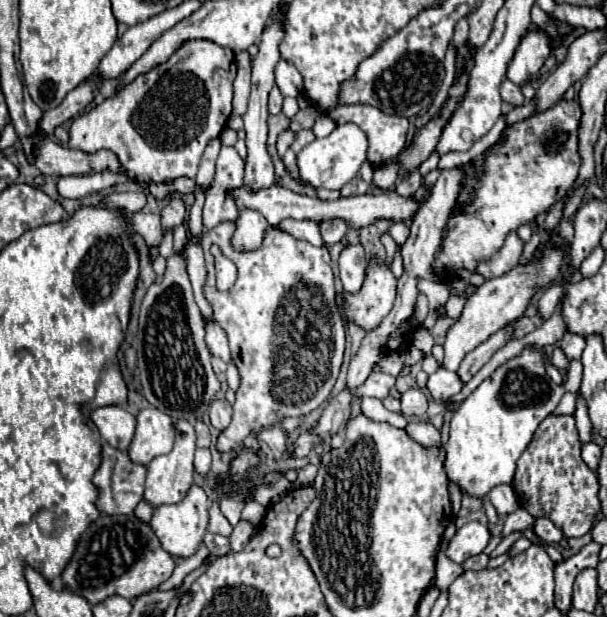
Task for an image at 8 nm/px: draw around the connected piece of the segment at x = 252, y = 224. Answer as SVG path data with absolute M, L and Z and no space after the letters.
M240 209L234 225L236 229L230 243L236 251L256 251L262 245L266 231L270 229L270 223L266 223L266 219L258 215L258 211L250 209Z

